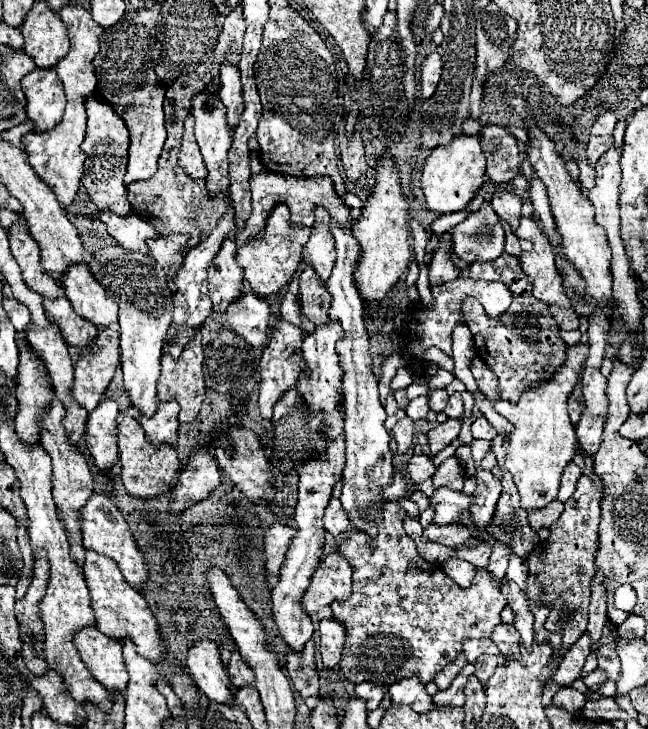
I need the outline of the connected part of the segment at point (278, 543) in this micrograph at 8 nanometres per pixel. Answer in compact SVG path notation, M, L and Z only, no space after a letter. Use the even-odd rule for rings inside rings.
M274 522L266 534L264 534L264 554L266 554L266 572L268 576L276 582L278 574L280 574L280 566L286 558L288 546L292 542L292 536L296 534L294 528L290 526L282 526L278 522Z

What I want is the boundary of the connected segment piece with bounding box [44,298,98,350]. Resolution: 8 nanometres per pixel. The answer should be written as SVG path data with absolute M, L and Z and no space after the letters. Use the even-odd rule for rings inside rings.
M44 298L44 310L48 314L48 320L56 322L60 328L60 334L64 336L64 342L74 348L90 348L94 338L98 336L98 330L92 322L80 318L68 298L56 298L48 300Z

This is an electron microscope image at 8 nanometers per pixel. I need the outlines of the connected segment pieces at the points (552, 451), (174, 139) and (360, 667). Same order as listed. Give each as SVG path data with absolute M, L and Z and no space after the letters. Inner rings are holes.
M574 344L568 348L568 356L564 364L560 366L560 372L548 380L548 384L540 384L532 390L528 390L518 404L510 404L504 400L494 402L494 408L498 414L502 414L508 422L514 424L514 432L508 436L508 456L504 462L504 468L512 474L514 484L522 498L522 508L534 510L544 508L558 496L560 488L560 476L566 468L566 464L572 460L572 456L578 452L578 438L574 432L574 426L568 418L568 396L574 390L578 376L584 368L584 360L588 356L586 344Z
M166 116L168 140L166 140L162 156L158 160L158 172L152 178L148 178L148 180L130 184L128 186L128 202L132 204L134 214L136 216L142 214L144 220L148 220L160 234L170 234L170 232L188 234L190 236L188 244L190 244L190 248L194 248L196 244L200 244L200 240L206 239L216 227L218 218L230 206L230 198L228 198L228 192L220 192L218 198L210 200L206 196L206 184L204 184L204 180L192 180L178 166L178 142L182 140L184 120L186 118ZM146 190L150 190L150 192L146 192Z
M386 502L384 520L378 528L376 540L368 542L364 532L354 530L352 536L338 548L352 566L352 596L344 602L334 602L330 608L334 618L346 626L346 648L342 654L340 670L354 684L368 680L380 686L390 686L408 676L418 676L424 684L432 682L436 672L456 660L466 638L490 638L494 626L500 624L500 612L506 606L472 604L470 598L466 598L466 590L462 590L440 568L436 568L432 562L426 562L418 554L414 540L406 536L402 528L404 518L406 512L398 504Z

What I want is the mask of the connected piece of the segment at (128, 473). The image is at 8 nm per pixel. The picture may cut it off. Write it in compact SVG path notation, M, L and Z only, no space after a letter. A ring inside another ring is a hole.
M124 416L118 426L118 440L120 440L120 464L122 464L122 482L130 496L140 500L156 498L162 492L168 492L174 486L174 480L180 470L176 448L156 448L144 434L142 426L136 418Z

